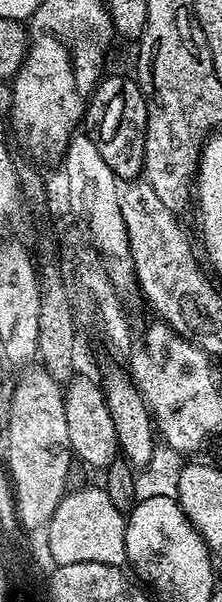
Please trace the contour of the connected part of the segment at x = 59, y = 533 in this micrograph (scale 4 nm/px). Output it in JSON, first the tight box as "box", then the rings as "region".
{"box":[45,487,126,566],"region":[[[85,487],[66,494],[45,531],[47,545],[57,565],[77,562],[107,563],[109,566],[126,564],[126,516],[121,513],[104,488]]]}

